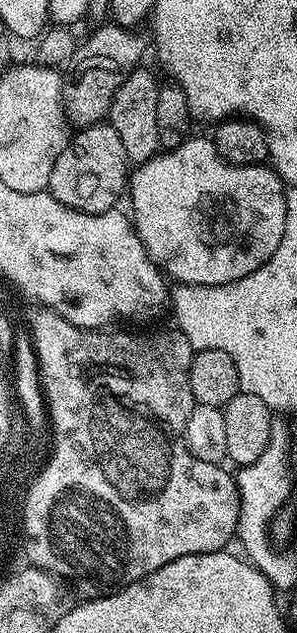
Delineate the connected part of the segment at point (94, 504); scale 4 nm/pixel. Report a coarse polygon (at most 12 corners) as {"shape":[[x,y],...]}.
{"shape":[[38,310],[22,511],[94,600],[235,539],[186,445],[194,347]]}

